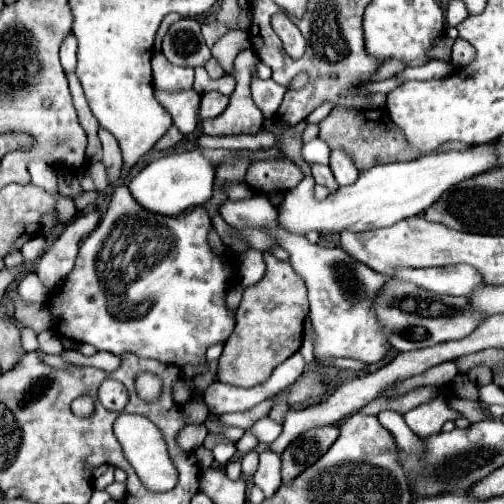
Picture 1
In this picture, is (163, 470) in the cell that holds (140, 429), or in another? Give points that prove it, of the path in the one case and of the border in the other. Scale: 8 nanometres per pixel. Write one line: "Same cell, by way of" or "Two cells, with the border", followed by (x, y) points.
Same cell, by way of (157, 467)

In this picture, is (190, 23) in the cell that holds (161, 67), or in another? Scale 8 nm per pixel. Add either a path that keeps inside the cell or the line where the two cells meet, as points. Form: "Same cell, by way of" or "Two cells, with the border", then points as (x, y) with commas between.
Two cells, with the border (161, 51), (172, 64), (175, 64), (176, 66), (183, 66), (194, 69)

